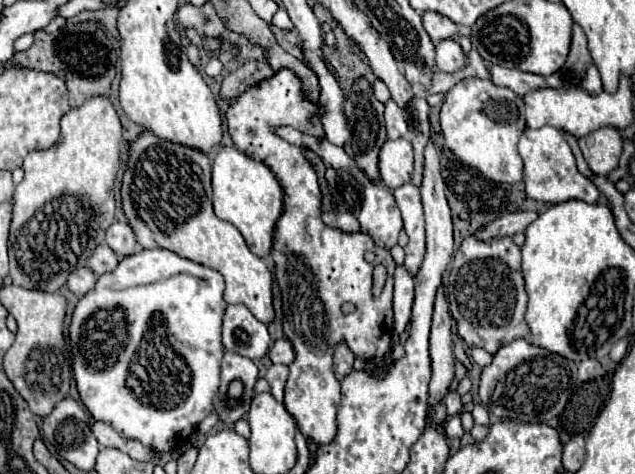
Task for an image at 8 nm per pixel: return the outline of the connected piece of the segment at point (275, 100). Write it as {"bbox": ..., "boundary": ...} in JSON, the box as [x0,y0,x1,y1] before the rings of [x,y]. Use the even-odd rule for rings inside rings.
{"bbox":[226,69,396,443],"boundary":[[[280,69],[272,77],[252,85],[248,91],[244,91],[226,111],[226,123],[228,123],[228,133],[246,157],[254,161],[262,161],[278,179],[282,193],[284,193],[284,209],[282,215],[276,221],[274,227],[274,243],[272,243],[272,259],[274,259],[274,275],[280,287],[282,295],[282,329],[284,337],[292,343],[294,347],[294,361],[288,365],[290,367],[290,377],[286,383],[286,393],[284,393],[284,405],[288,413],[298,421],[304,437],[314,439],[316,443],[330,443],[334,439],[338,421],[336,413],[338,409],[328,409],[328,387],[338,389],[338,379],[334,377],[332,371],[332,353],[340,343],[346,343],[356,357],[366,359],[372,363],[376,369],[382,369],[386,363],[386,357],[392,351],[392,273],[396,269],[396,263],[390,255],[388,249],[378,247],[368,233],[342,233],[338,229],[330,229],[322,223],[322,191],[318,185],[318,177],[310,165],[310,161],[304,157],[304,147],[296,147],[280,139],[274,129],[282,125],[290,125],[294,129],[300,129],[304,135],[312,135],[316,139],[324,137],[322,123],[318,121],[316,115],[316,105],[310,103],[302,91],[302,81],[290,71],[290,69]],[[382,263],[388,269],[388,279],[382,289],[380,297],[372,297],[372,269],[374,265]],[[342,303],[354,303],[356,311],[350,315],[344,315],[340,311]]]}

